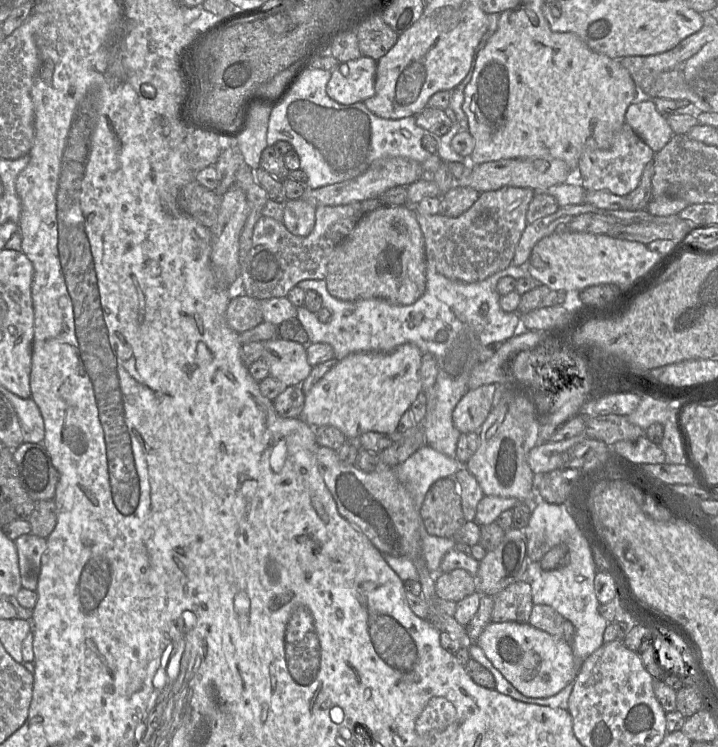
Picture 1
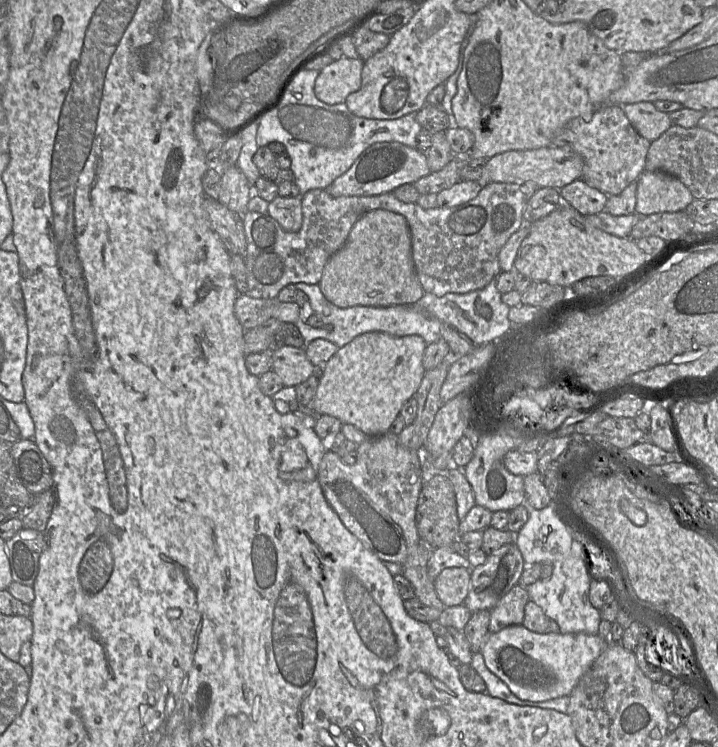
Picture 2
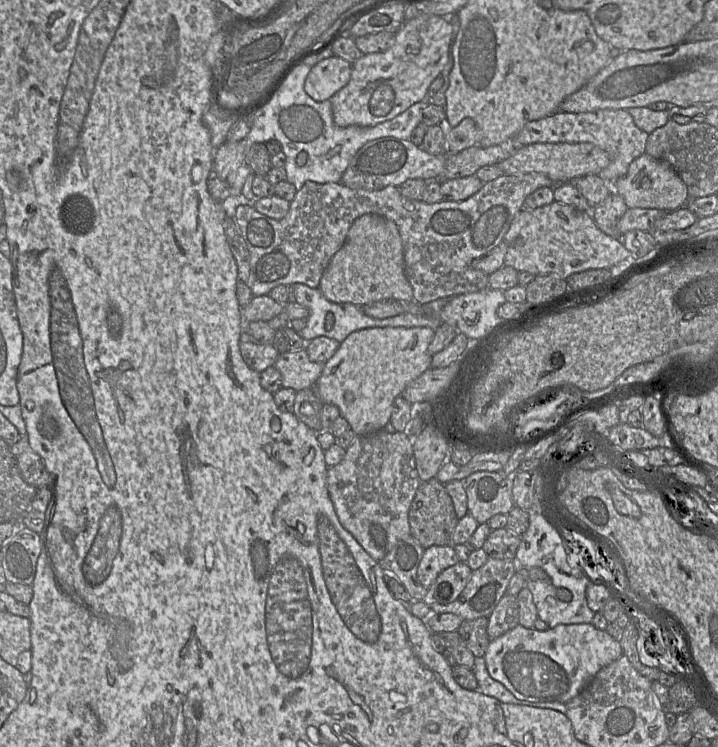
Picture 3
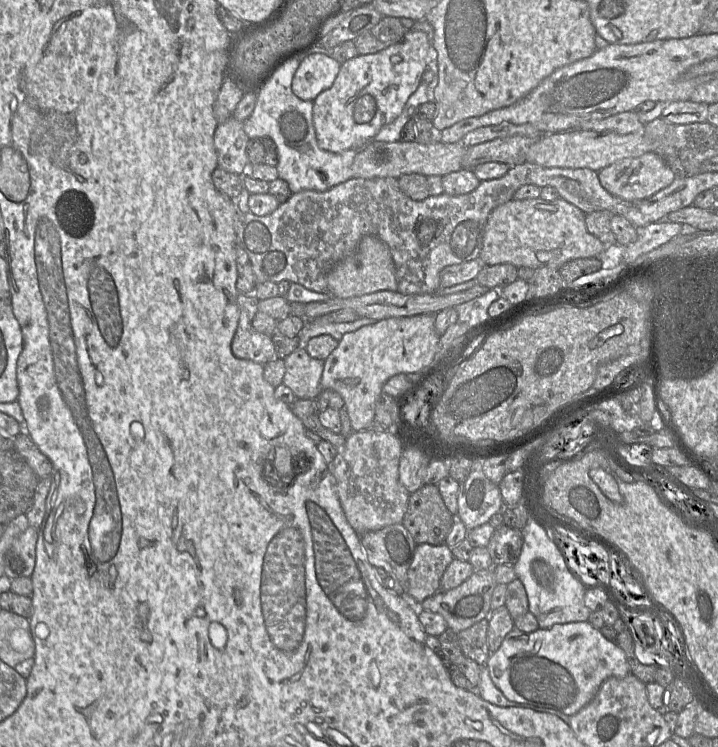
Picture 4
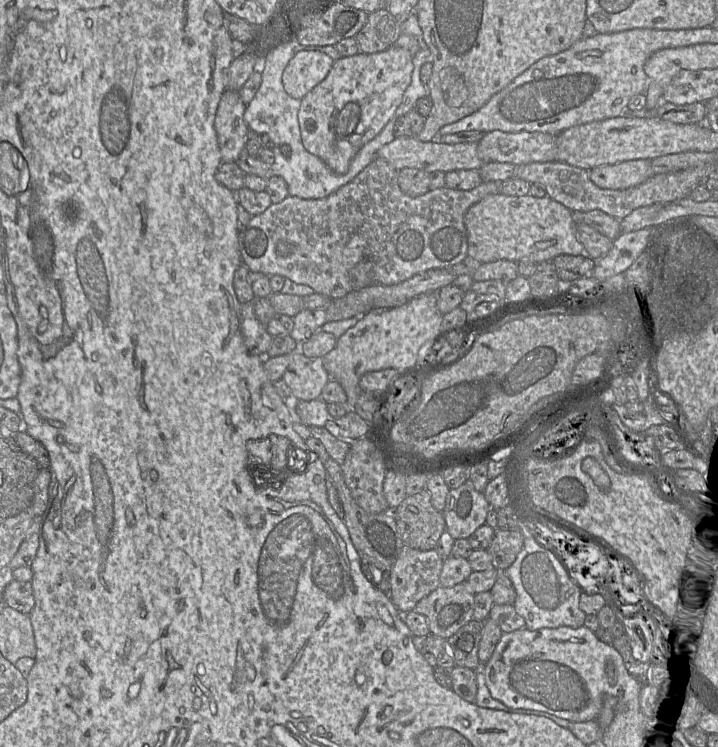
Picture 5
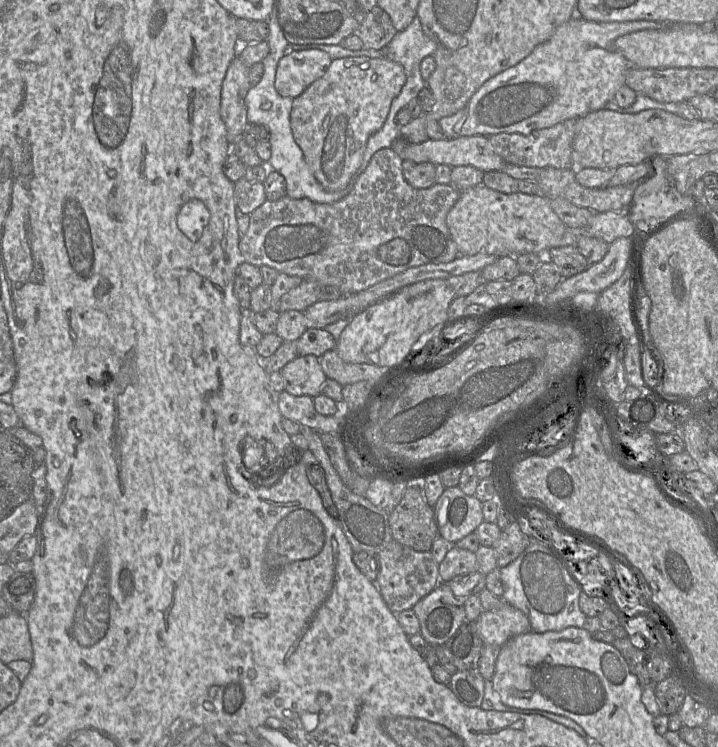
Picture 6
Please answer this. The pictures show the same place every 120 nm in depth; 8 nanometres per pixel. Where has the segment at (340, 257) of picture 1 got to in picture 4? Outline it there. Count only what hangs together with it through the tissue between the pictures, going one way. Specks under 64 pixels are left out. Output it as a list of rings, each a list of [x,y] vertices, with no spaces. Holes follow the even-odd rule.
[[[376,236],[362,237],[357,250],[329,271],[327,284],[330,296],[337,298],[359,297],[378,291],[396,292],[395,266],[389,247]]]

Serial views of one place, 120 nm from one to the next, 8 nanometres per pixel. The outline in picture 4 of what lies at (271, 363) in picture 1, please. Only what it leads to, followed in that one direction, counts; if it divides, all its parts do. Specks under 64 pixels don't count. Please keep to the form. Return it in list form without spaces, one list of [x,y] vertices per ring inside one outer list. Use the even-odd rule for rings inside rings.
[[[303,347],[283,360],[285,374],[282,383],[292,390],[297,399],[316,399],[323,391],[324,361],[312,358]]]

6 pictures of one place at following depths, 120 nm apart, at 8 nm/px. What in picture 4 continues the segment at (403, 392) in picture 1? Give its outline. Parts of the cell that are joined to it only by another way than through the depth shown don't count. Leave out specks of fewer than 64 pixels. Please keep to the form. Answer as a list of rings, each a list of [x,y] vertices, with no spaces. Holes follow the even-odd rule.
[[[419,314],[409,317],[391,317],[343,335],[338,346],[324,361],[321,385],[340,394],[344,408],[350,418],[353,431],[369,429],[374,423],[376,401],[382,393],[384,384],[400,373],[421,372],[437,358],[439,335],[435,329],[435,315]]]

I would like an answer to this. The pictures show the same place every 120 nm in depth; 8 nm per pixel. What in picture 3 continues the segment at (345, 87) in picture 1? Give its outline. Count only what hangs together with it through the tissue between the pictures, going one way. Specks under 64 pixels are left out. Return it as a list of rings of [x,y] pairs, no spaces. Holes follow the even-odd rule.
[[[336,56],[323,59],[311,68],[304,90],[317,102],[330,100],[348,84],[351,72],[352,64],[344,59]]]

